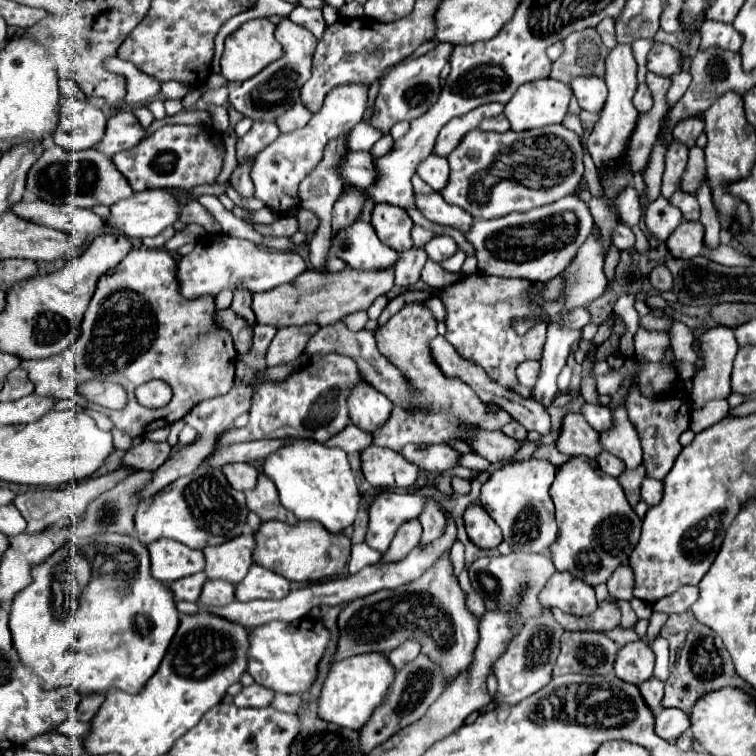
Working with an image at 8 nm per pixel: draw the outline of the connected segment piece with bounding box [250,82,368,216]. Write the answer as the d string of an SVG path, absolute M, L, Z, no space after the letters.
M364 82L340 84L338 88L332 88L332 92L328 92L328 96L324 98L324 106L320 108L320 112L312 116L308 126L300 128L298 132L280 134L280 138L274 144L270 144L254 158L250 172L256 188L254 196L266 202L266 206L272 208L278 216L286 216L290 208L298 206L298 184L318 166L328 140L350 132L362 120L366 102L368 84Z

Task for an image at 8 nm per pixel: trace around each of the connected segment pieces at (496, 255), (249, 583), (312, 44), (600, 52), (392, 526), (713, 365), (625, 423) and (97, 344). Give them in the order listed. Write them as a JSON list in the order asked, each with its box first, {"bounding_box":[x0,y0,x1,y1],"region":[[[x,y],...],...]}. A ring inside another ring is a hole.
[{"bounding_box":[466,194,594,282],"region":[[[572,194],[532,212],[512,214],[500,220],[476,220],[466,238],[474,244],[480,272],[504,278],[526,278],[530,282],[548,282],[570,264],[592,226],[594,220],[586,202]]]},{"bounding_box":[236,564,290,602],"region":[[[252,564],[246,578],[236,584],[236,600],[240,602],[250,602],[250,600],[258,600],[258,598],[270,598],[270,600],[280,600],[290,592],[290,582],[260,566],[260,564]]]},{"bounding_box":[228,18,318,122],"region":[[[282,18],[282,22],[276,26],[276,40],[284,48],[284,54],[278,60],[268,64],[264,72],[256,74],[246,82],[228,84],[230,104],[246,118],[260,122],[276,122],[278,116],[286,112],[286,108],[300,102],[300,90],[306,84],[306,80],[312,76],[312,56],[318,40],[308,30],[292,24],[288,18]]]},{"bounding_box":[550,30,608,84],"region":[[[596,30],[574,32],[564,40],[564,54],[552,64],[550,78],[570,84],[576,76],[604,78],[604,60],[608,48],[602,44]]]},{"bounding_box":[366,492,424,554],"region":[[[396,492],[378,494],[370,508],[366,544],[378,550],[380,554],[386,554],[398,526],[408,518],[416,518],[422,506],[424,496],[418,494],[396,494]]]},{"bounding_box":[690,326,738,410],"region":[[[720,326],[702,334],[702,352],[706,362],[700,376],[694,378],[690,394],[694,410],[700,410],[710,400],[724,400],[730,396],[730,372],[736,350],[738,342],[732,328]]]},{"bounding_box":[600,406,642,470],"region":[[[616,406],[616,408],[612,408],[612,414],[614,414],[616,424],[614,424],[612,432],[600,434],[602,446],[610,454],[620,458],[626,464],[628,470],[634,470],[642,464],[642,446],[640,446],[638,434],[636,434],[636,430],[632,428],[632,424],[628,420],[626,408]]]},{"bounding_box":[22,248,238,436],"region":[[[132,248],[132,252],[110,272],[106,272],[96,286],[96,292],[86,308],[84,322],[82,322],[82,332],[80,336],[60,354],[42,358],[42,360],[22,360],[22,368],[28,372],[30,380],[36,386],[36,394],[48,396],[52,394],[54,398],[74,398],[78,404],[82,398],[76,396],[76,388],[88,380],[106,380],[120,384],[126,394],[128,402],[120,410],[108,410],[100,406],[92,406],[108,414],[118,430],[122,430],[128,436],[142,436],[148,432],[148,424],[154,420],[166,420],[168,424],[174,424],[182,420],[196,404],[200,404],[206,398],[224,394],[230,390],[234,382],[234,360],[238,356],[232,338],[228,332],[218,330],[212,326],[212,310],[214,310],[214,296],[200,296],[194,300],[188,300],[180,294],[180,280],[176,272],[176,260],[170,252],[166,250],[148,250],[148,248]],[[192,334],[198,334],[202,342],[194,342],[192,348]],[[152,380],[164,380],[168,386],[172,386],[172,404],[174,406],[164,406],[158,410],[144,408],[136,402],[134,398],[134,388]]]}]

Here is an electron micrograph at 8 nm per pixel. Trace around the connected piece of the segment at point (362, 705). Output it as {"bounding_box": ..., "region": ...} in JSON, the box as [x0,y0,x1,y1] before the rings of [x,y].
{"bounding_box":[318,652,396,728],"region":[[[366,652],[352,656],[348,660],[334,662],[322,688],[322,696],[318,702],[318,716],[344,728],[366,726],[374,710],[380,704],[384,704],[394,678],[396,678],[396,668],[388,662],[388,656],[382,652]]]}

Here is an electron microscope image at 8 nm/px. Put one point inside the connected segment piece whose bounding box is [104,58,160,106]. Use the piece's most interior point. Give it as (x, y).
(140, 88)

